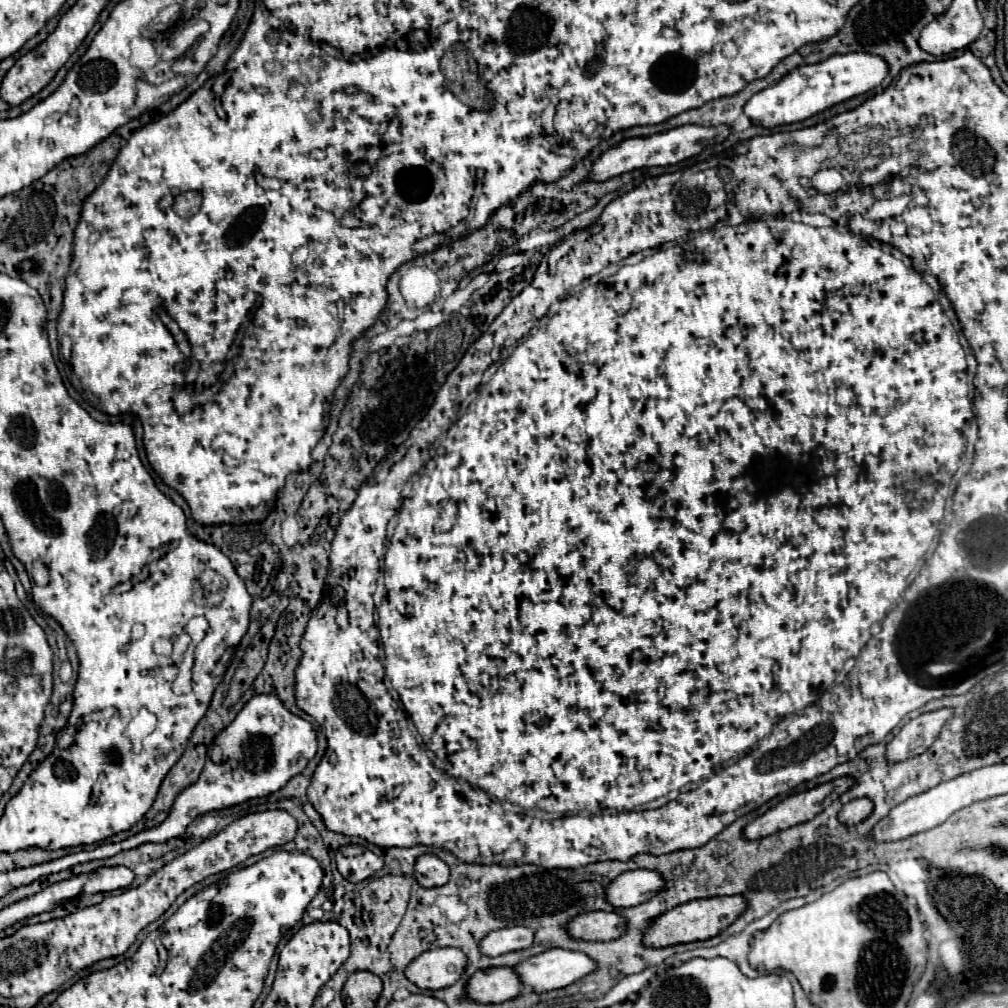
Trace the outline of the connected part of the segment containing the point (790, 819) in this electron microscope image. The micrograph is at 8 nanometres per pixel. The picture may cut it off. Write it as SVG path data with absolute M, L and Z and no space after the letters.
M837 778L837 780L831 780L831 782L827 782L827 784L817 786L817 788L813 788L813 790L787 796L787 798L785 798L783 802L779 802L775 808L771 808L771 810L765 812L763 816L755 818L753 822L749 822L749 824L743 828L743 838L747 838L747 840L759 840L759 838L777 834L777 832L781 832L781 830L787 830L787 828L791 828L791 826L809 822L811 818L815 818L819 812L823 812L833 800L837 800L837 798L839 798L847 788L851 788L851 786L853 786L853 780L851 780L851 778Z

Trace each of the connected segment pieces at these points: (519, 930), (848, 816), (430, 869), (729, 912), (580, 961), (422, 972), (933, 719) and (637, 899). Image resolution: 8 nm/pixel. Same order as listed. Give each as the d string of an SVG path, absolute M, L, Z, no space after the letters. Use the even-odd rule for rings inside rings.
M513 926L513 928L501 928L495 932L489 932L479 948L481 954L485 956L501 956L513 950L521 950L521 948L529 948L533 942L533 932L529 928L523 926Z
M857 798L857 800L851 800L851 802L843 804L843 808L841 808L841 812L839 812L837 818L845 826L857 826L871 812L873 812L873 802L869 798Z
M425 854L417 858L415 864L415 878L421 886L433 888L433 886L443 886L449 880L449 868L447 864L437 858L435 854Z
M741 896L705 898L705 900L691 900L691 902L679 904L677 908L663 912L661 916L657 916L657 920L653 920L653 924L649 924L649 932L645 932L645 946L665 948L665 946L713 938L721 930L725 930L743 910L745 910L745 900Z
M551 948L527 958L515 968L517 976L521 976L521 984L541 994L573 984L575 980L593 972L595 962L581 952Z
M433 948L417 956L405 976L421 990L441 990L455 984L465 968L465 954L457 948Z
M941 708L935 712L919 714L917 718L909 720L899 730L899 734L895 734L893 740L887 744L885 760L895 764L901 760L919 756L921 752L927 752L931 748L933 740L937 740L945 722L953 716L953 712L955 712L953 708Z
M633 870L619 874L609 882L605 890L605 900L615 908L637 906L663 888L663 880L657 872L651 870Z

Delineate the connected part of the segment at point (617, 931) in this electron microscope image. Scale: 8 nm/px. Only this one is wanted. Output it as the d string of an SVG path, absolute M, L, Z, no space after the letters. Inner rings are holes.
M585 912L569 920L573 940L615 940L625 932L625 920L615 912Z

